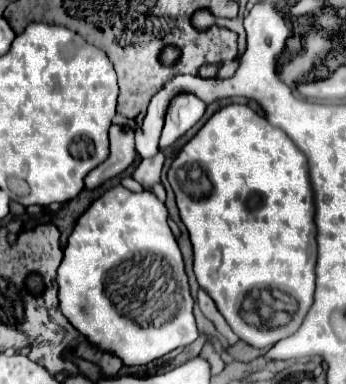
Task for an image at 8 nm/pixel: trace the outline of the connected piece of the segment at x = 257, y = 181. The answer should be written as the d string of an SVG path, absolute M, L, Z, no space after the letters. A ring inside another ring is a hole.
M229 104L225 108L221 108L219 112L215 112L205 126L183 146L183 150L179 152L179 156L175 158L175 164L169 170L169 184L177 196L177 206L181 212L181 220L189 230L189 238L193 244L193 252L195 252L195 276L199 286L203 286L209 296L215 300L219 312L225 316L225 320L229 322L229 326L233 328L233 332L247 342L253 348L269 348L271 344L275 344L277 340L283 340L287 336L291 336L303 322L307 310L313 304L313 292L315 292L315 264L317 264L317 226L315 226L315 196L313 196L313 186L311 186L311 178L309 178L309 160L307 156L295 146L295 142L283 134L279 128L271 126L263 116L259 116L255 110L251 110L249 106L243 104ZM253 288L275 288L281 290L289 296L295 298L297 302L297 310L291 314L291 320L275 320L277 326L269 326L269 320L261 320L259 324L249 324L245 314L243 314L243 302L247 292L251 292Z

